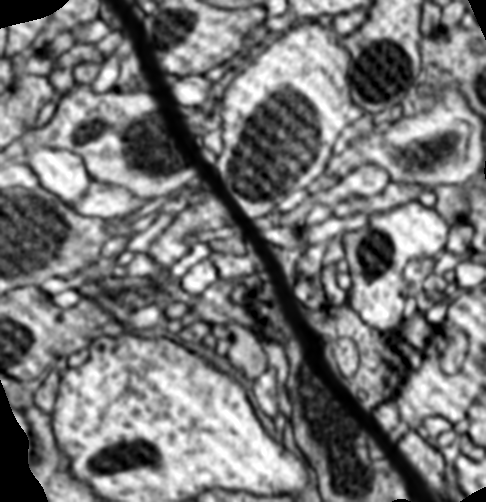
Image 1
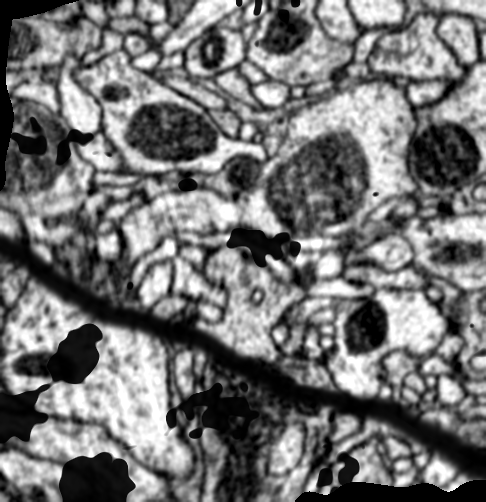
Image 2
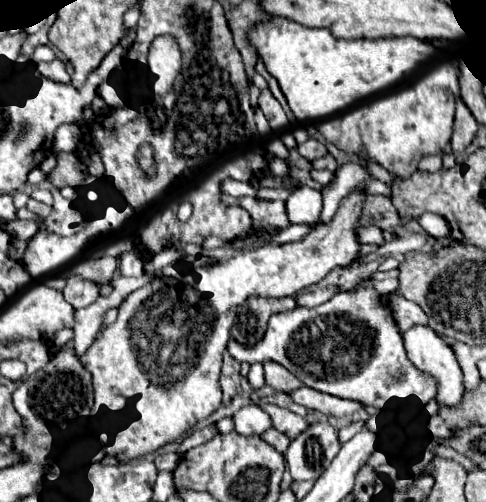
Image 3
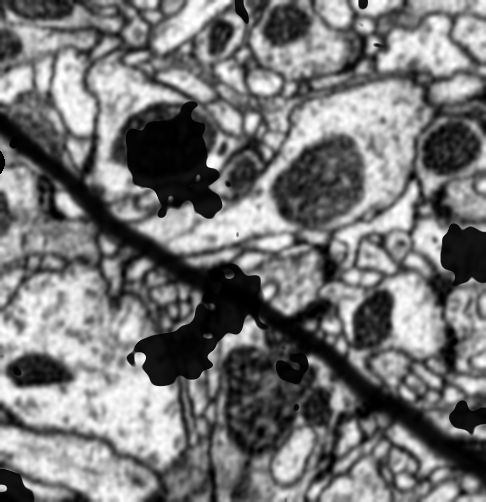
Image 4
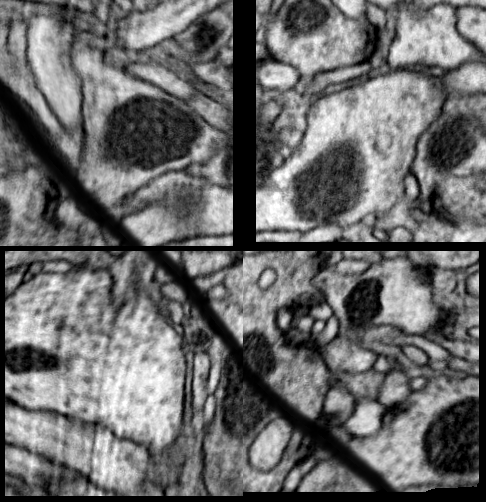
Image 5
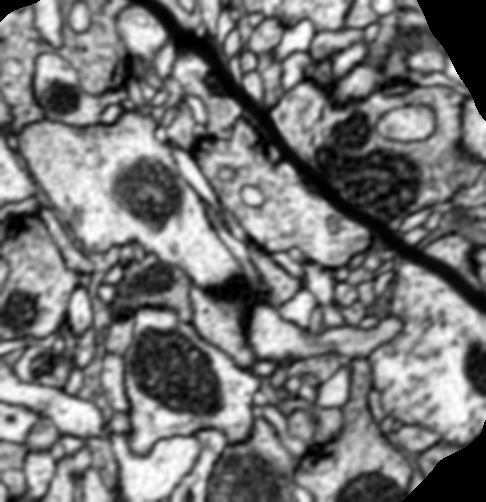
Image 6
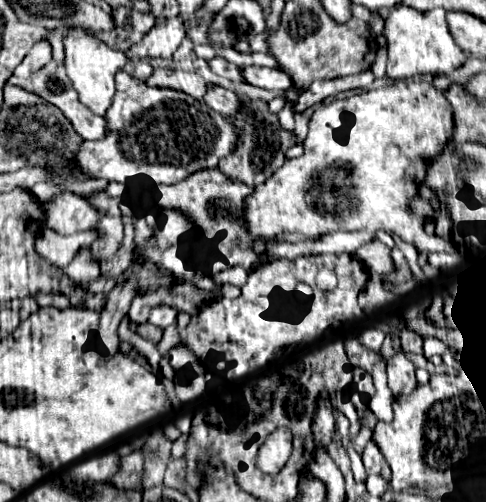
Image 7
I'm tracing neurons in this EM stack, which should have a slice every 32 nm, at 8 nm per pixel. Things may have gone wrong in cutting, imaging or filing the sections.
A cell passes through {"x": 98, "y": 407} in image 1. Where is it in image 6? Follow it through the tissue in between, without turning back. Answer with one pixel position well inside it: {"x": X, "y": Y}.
{"x": 462, "y": 355}

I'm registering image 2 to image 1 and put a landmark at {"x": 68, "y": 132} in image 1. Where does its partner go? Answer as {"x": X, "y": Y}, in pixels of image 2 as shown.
{"x": 101, "y": 85}

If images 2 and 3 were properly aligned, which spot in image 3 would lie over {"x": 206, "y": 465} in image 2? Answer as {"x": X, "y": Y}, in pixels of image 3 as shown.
{"x": 229, "y": 40}

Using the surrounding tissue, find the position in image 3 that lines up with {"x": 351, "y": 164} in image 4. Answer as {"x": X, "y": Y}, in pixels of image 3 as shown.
{"x": 148, "y": 359}

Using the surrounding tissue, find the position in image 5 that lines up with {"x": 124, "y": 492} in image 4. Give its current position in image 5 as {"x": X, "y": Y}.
{"x": 124, "y": 475}

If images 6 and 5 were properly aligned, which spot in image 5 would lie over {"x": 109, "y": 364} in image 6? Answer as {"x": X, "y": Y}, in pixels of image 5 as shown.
{"x": 179, "y": 85}

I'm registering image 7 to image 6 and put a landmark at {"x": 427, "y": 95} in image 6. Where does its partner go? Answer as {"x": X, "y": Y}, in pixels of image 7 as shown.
{"x": 288, "y": 480}

